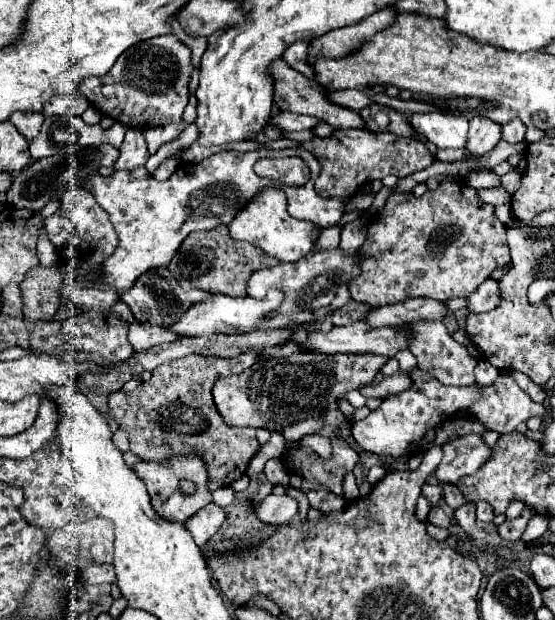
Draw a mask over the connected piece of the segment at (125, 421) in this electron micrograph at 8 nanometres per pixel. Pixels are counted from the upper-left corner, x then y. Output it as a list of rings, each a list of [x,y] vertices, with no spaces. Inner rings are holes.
[[[248,348],[247,353],[223,359],[223,357],[205,357],[205,355],[187,355],[181,359],[167,361],[153,369],[153,377],[143,381],[133,391],[115,391],[109,395],[109,413],[119,423],[123,431],[129,433],[131,451],[149,461],[161,461],[173,455],[183,455],[197,451],[205,457],[209,469],[209,489],[221,489],[241,479],[247,471],[251,457],[257,453],[259,443],[255,429],[239,429],[225,425],[219,415],[211,389],[215,381],[241,373],[255,363],[258,355],[265,348]]]

